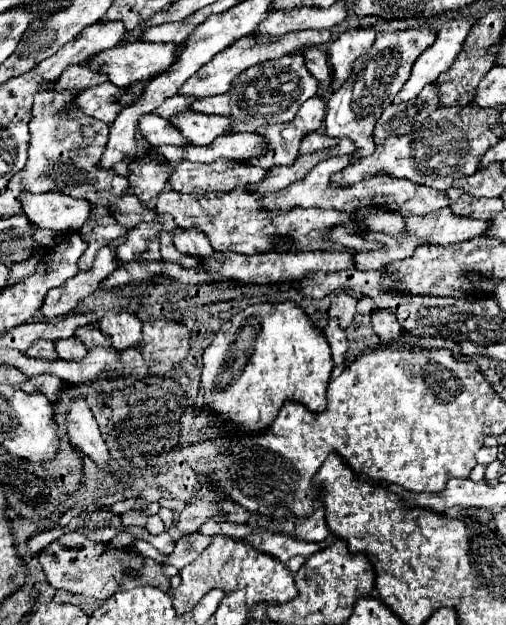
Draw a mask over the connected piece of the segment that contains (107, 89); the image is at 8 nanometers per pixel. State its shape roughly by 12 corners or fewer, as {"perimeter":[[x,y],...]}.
{"perimeter":[[112,82],[76,94],[84,114],[110,124],[130,104],[118,100],[128,88]]}

